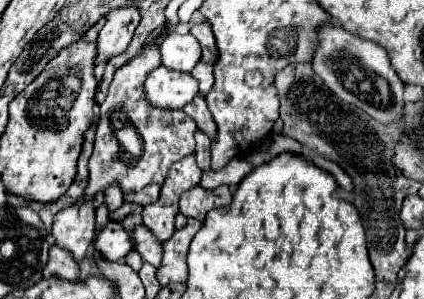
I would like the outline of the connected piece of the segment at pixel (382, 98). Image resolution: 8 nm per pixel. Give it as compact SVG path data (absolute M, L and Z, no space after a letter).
M328 24L318 32L320 46L314 52L314 72L326 82L326 86L344 102L364 110L376 122L388 126L404 120L404 84L396 76L386 48L376 42L358 38L338 24Z

